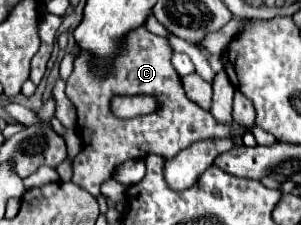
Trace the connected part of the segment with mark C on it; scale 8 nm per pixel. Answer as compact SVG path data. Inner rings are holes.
M144 27L132 31L124 41L124 53L116 57L114 71L110 77L94 77L90 73L88 55L78 55L74 61L74 71L66 83L66 95L78 111L78 131L84 139L82 153L76 155L72 181L92 193L100 195L100 183L112 177L114 169L128 159L142 159L150 153L162 155L166 159L176 157L188 145L200 139L214 137L242 137L250 129L238 123L218 123L208 111L200 109L190 101L180 85L180 75L172 67L172 47L166 37L152 35ZM116 95L154 95L158 101L156 113L138 115L132 119L120 119L112 113L110 101Z

